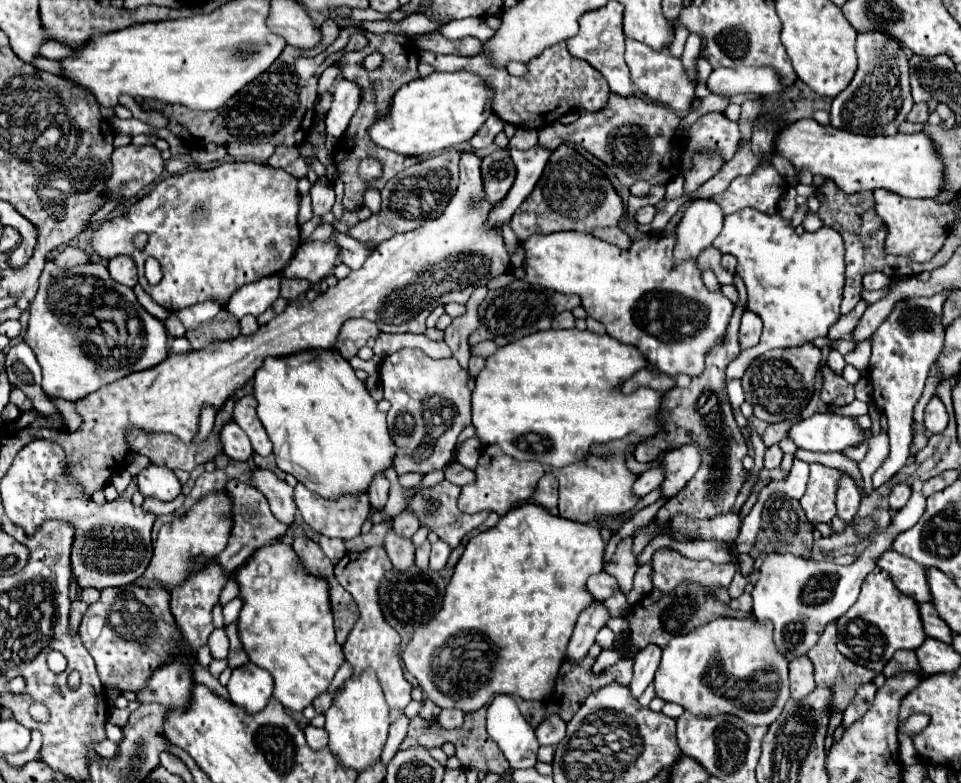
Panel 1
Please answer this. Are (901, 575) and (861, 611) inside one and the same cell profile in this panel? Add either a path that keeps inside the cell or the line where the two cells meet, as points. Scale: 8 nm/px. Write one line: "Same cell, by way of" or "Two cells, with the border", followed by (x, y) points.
Two cells, with the border (876, 566), (888, 573), (888, 576), (890, 576), (900, 592), (913, 598), (918, 603)

